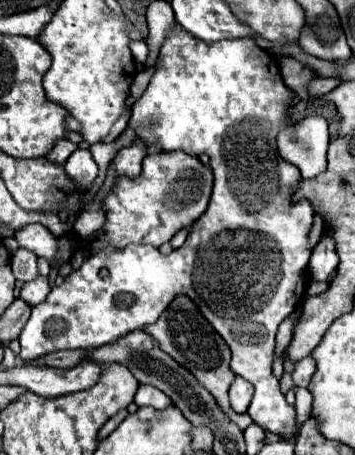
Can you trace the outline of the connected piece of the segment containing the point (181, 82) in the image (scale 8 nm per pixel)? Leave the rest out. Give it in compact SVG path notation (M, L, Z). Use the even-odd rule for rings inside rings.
M174 23L160 47L160 61L150 85L132 107L128 127L132 127L148 145L162 147L162 151L182 149L198 155L198 149L204 149L208 153L214 169L214 189L208 209L190 227L184 245L168 255L160 255L152 245L130 245L122 251L106 247L86 259L82 267L72 271L62 285L54 287L40 305L32 307L32 315L20 333L20 359L28 361L60 349L88 351L112 343L134 329L154 323L178 295L186 295L228 343L232 351L230 369L254 385L254 399L248 407L248 415L262 429L284 435L284 439L292 437L296 411L286 403L280 393L280 383L272 373L274 337L282 319L302 305L308 287L308 261L312 255L308 233L314 223L312 203L308 199L292 201L300 183L298 167L284 161L276 149L278 133L290 125L286 117L292 105L294 95L278 75L276 61L268 51L258 49L252 39L206 43ZM250 323L258 323L258 327L262 325L264 331L250 331Z

